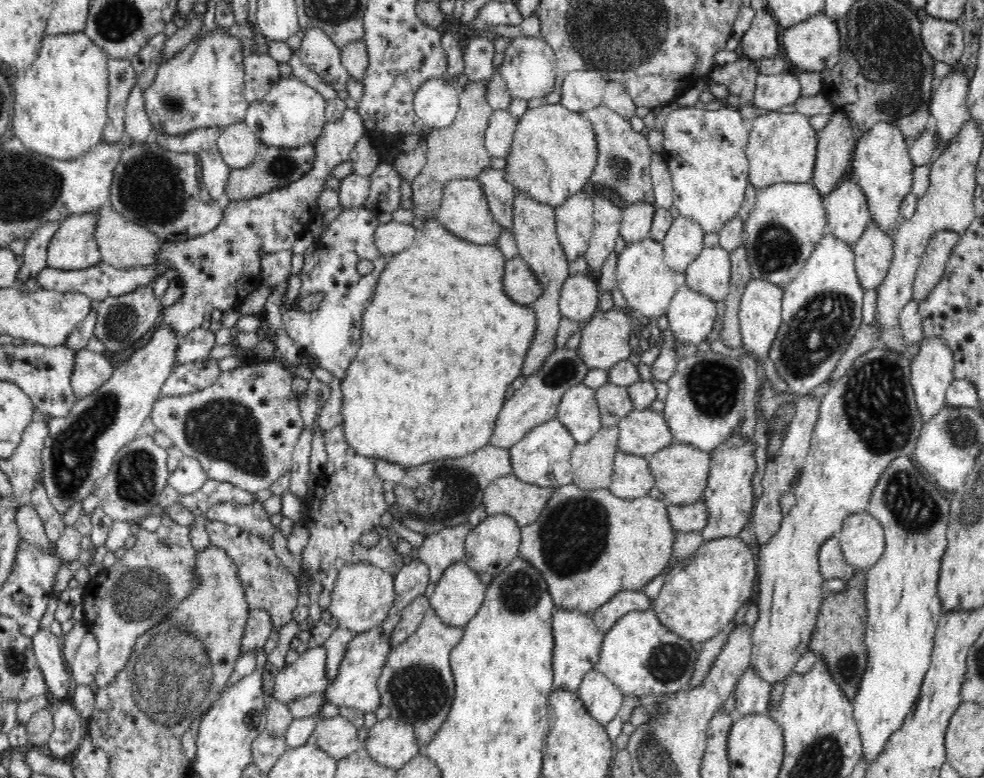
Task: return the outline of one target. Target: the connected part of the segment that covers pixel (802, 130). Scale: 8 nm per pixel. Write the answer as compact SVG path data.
M770 111L768 114L756 117L749 122L749 137L745 153L749 162L748 180L756 190L760 190L778 183L808 183L810 182L816 162L817 132L812 128L809 116L798 111L780 113Z

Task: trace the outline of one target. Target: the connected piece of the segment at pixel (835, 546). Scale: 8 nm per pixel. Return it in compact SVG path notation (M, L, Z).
M837 536L830 537L824 541L818 554L819 571L824 580L830 578L850 578L856 570L847 563L842 553Z

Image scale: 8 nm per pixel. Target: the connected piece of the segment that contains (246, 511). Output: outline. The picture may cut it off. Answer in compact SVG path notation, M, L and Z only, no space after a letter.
M253 500L250 504L236 504L222 502L211 506L206 512L208 522L231 524L242 527L259 537L264 537L272 546L272 534L277 527L270 523L270 515L266 513L260 500Z

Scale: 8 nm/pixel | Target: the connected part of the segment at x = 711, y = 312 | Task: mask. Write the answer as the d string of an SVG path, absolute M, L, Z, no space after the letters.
M684 287L672 298L665 316L678 344L698 345L712 332L717 318L716 303Z

